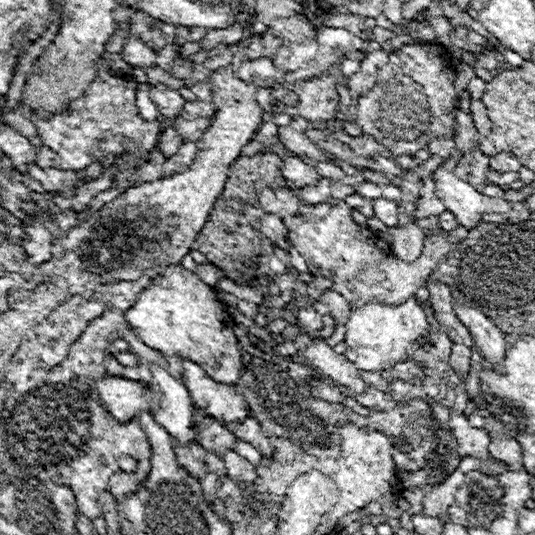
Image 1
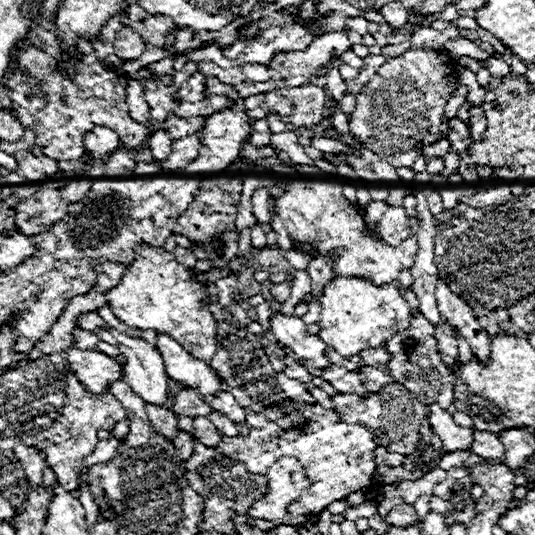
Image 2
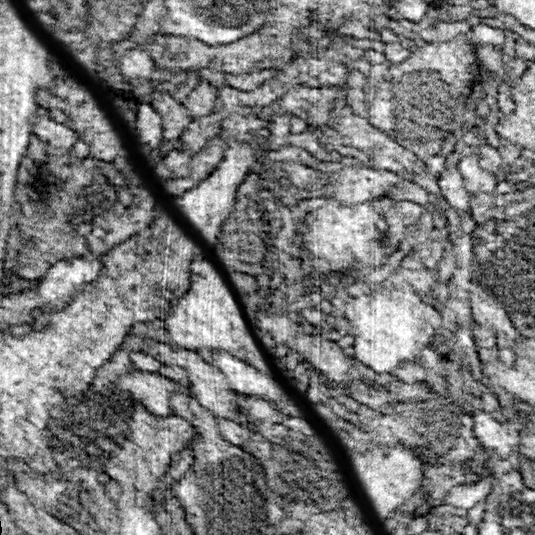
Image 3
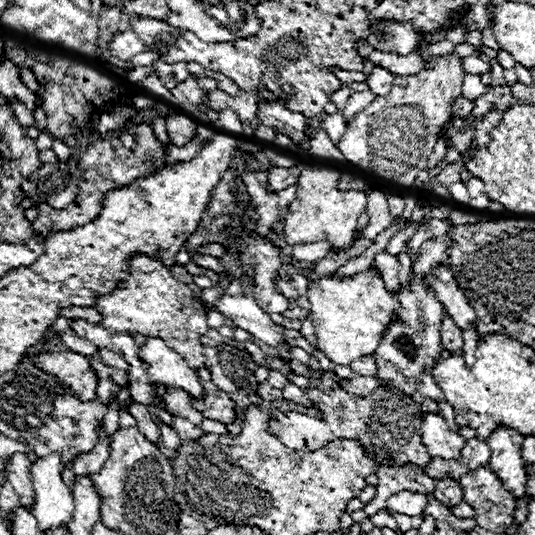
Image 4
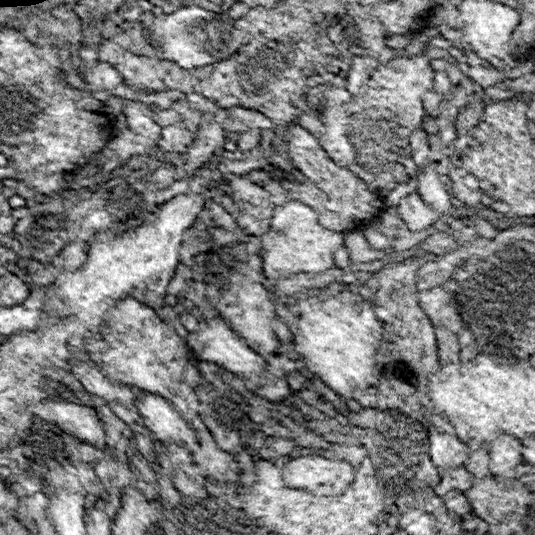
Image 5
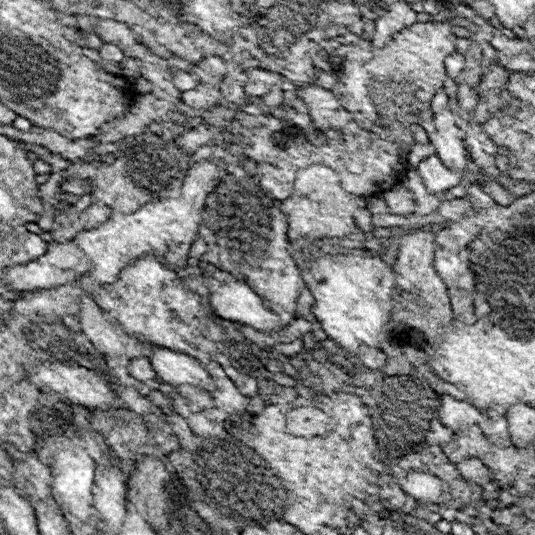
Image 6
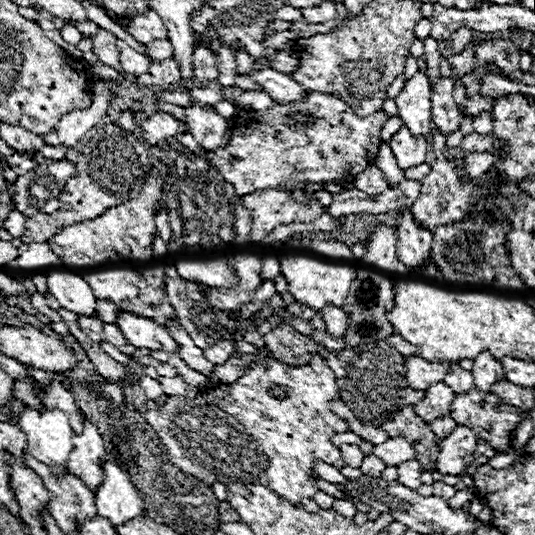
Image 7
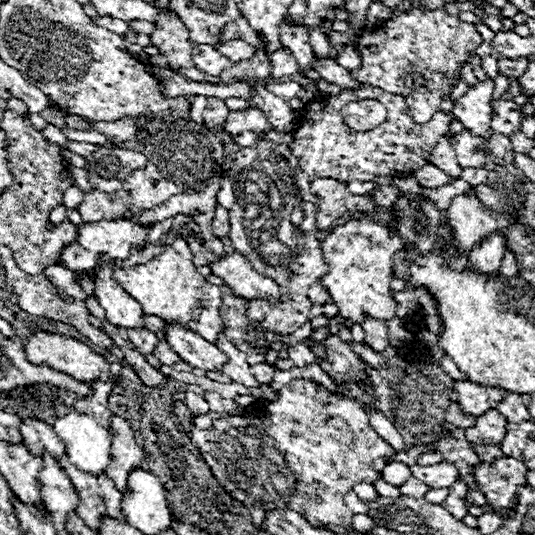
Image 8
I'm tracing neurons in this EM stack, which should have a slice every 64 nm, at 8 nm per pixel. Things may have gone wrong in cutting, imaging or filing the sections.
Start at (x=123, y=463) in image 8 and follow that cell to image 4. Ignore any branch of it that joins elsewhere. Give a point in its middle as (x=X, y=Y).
(x=87, y=512)

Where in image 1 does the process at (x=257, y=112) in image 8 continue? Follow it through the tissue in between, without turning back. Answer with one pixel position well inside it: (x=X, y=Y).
(x=169, y=145)

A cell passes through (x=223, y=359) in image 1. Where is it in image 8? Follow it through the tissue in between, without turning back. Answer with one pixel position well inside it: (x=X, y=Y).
(x=171, y=289)

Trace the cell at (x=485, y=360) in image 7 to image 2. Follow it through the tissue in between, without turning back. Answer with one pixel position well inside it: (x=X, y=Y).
(x=531, y=469)

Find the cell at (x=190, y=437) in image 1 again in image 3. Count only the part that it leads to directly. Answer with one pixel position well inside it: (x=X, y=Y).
(x=204, y=376)

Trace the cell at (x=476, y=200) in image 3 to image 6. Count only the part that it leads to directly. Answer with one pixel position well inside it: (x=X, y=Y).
(x=449, y=147)

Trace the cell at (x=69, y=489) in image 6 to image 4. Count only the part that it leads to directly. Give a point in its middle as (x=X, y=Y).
(x=54, y=506)

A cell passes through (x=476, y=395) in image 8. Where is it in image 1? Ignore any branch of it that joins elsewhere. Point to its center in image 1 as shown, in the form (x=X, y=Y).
(x=469, y=443)

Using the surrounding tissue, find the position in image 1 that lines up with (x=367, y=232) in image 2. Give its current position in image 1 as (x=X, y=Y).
(x=382, y=255)

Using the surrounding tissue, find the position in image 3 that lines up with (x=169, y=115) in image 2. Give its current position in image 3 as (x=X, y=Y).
(x=182, y=133)

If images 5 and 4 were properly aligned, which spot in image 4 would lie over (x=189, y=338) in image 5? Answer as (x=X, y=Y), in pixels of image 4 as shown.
(x=199, y=292)

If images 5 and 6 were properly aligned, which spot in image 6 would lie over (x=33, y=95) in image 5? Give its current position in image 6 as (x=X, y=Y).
(x=51, y=55)

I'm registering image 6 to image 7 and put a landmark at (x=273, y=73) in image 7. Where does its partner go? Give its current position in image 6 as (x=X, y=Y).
(x=311, y=90)

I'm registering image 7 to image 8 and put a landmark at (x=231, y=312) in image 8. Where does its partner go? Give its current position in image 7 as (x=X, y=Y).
(x=174, y=287)

